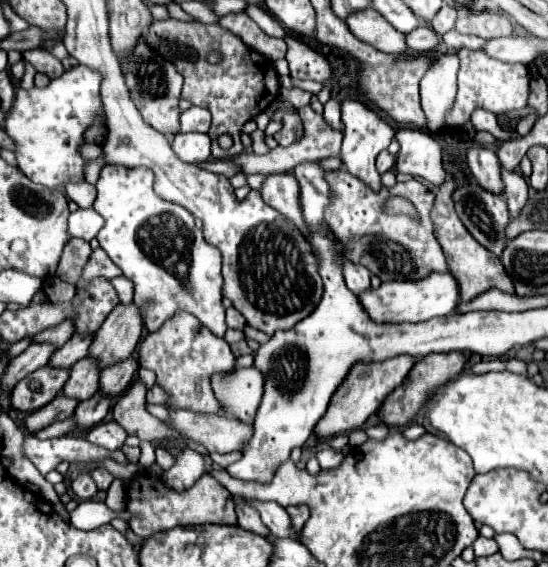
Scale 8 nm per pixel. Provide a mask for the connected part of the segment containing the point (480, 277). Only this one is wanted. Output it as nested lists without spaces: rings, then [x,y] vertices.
[[[449,178],[443,186],[431,186],[425,184],[433,194],[435,194],[435,204],[433,204],[433,212],[431,212],[431,220],[437,226],[437,242],[443,248],[443,254],[447,258],[447,268],[449,272],[453,272],[457,276],[457,284],[461,284],[461,302],[469,302],[473,300],[477,294],[489,290],[489,288],[499,288],[503,292],[515,292],[513,290],[513,280],[509,280],[509,276],[505,274],[505,268],[501,264],[501,260],[491,254],[487,248],[483,248],[469,232],[467,228],[461,224],[455,208],[453,208],[453,188],[455,188],[455,178]]]

